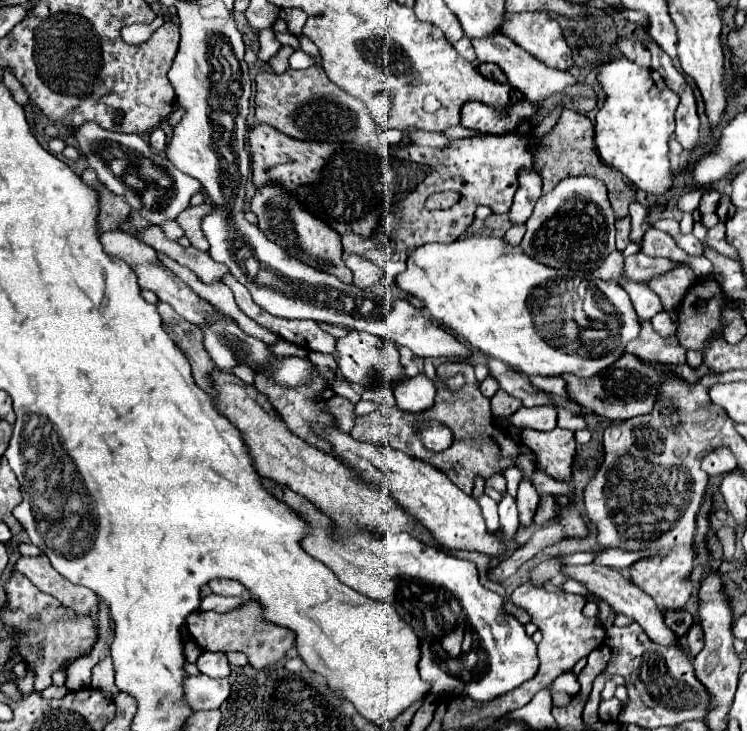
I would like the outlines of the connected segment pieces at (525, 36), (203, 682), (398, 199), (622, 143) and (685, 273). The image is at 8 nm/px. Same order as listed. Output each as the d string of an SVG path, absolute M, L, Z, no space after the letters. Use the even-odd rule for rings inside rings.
M520 12L520 14L506 14L500 24L500 32L514 40L518 46L522 46L526 52L530 52L534 58L544 62L550 68L568 70L574 66L570 48L566 44L566 38L562 34L560 24L548 14L548 12Z
M206 674L188 676L182 684L182 690L182 700L192 708L192 712L216 710L230 696L230 684L226 678L214 680Z
M564 104L554 106L540 122L530 124L528 134L516 130L504 136L484 134L452 140L444 148L406 144L372 150L354 142L304 142L268 124L256 124L248 130L252 182L256 190L274 184L292 194L310 214L342 236L346 254L356 254L380 266L390 286L394 286L394 278L406 268L410 250L426 242L450 244L458 240L472 226L478 206L488 206L494 214L506 214L510 210L518 188L518 174L536 172L534 152L542 138L554 130L562 110ZM444 190L460 192L462 200L448 210L426 210L426 198ZM386 216L398 220L394 232L390 236L374 236ZM384 246L392 252L384 252Z
M582 48L586 62L606 62L598 80L606 92L606 102L596 114L594 142L600 158L620 170L636 188L652 194L664 194L672 188L672 170L668 160L668 138L674 132L674 112L678 94L672 92L656 70L638 68L628 58L594 56L596 48Z
M676 262L676 268L670 270L670 274L658 274L656 278L650 278L646 286L658 294L664 310L676 310L678 300L682 300L682 292L694 284L694 270L686 262Z

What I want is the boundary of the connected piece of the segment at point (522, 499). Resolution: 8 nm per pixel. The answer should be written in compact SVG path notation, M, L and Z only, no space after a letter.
M520 482L518 486L518 496L516 496L516 504L518 504L518 514L520 514L520 526L522 528L530 528L534 524L534 514L538 508L538 492L530 482Z

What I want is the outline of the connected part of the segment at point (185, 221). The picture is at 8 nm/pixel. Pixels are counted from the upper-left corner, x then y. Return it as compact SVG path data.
M206 202L200 204L200 206L188 206L180 216L178 216L178 224L180 228L186 232L186 238L192 242L194 248L198 250L206 250L208 244L206 244L206 238L202 236L202 230L200 230L200 220L202 220L202 212L206 212Z

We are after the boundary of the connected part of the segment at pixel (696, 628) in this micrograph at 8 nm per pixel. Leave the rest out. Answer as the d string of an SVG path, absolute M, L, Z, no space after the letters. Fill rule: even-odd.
M694 624L688 634L686 634L686 642L688 642L688 652L690 652L690 658L696 658L698 652L700 652L700 636L702 636L702 628L700 624Z

